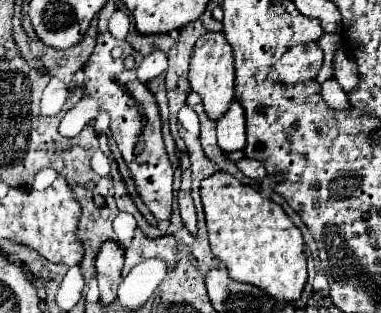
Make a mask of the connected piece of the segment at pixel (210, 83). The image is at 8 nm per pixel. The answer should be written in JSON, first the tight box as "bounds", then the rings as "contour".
{"bounds":[189,32,235,120],"contour":[[[219,32],[203,34],[193,50],[191,66],[189,66],[189,86],[193,92],[201,96],[205,114],[209,120],[219,120],[233,100],[233,80],[235,80],[235,66],[231,56],[231,46],[227,44],[225,36]]]}

